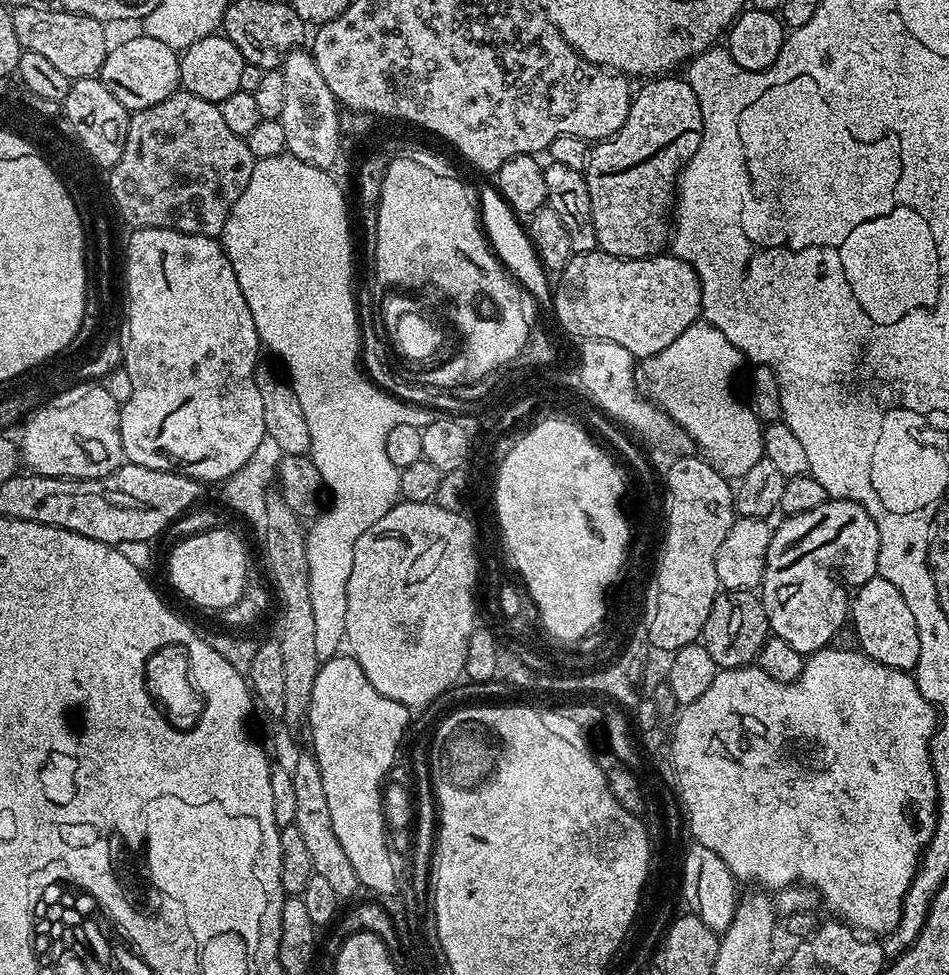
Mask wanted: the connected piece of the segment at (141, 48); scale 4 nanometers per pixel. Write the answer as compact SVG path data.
M137 34L133 40L122 41L117 48L116 45L109 47L98 78L106 90L110 90L110 94L122 102L122 106L137 112L170 98L181 87L180 56L177 49L166 46L166 42Z

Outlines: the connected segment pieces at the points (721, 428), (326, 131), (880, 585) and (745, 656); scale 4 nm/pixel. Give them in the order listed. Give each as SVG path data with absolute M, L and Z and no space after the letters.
M697 322L682 330L682 334L674 338L670 346L666 346L666 350L658 350L658 354L647 357L638 368L647 395L692 437L695 447L703 453L708 463L732 482L739 480L746 474L746 470L754 467L754 462L765 459L766 456L764 432L760 429L762 421L752 411L751 403L736 393L736 375L740 372L740 360L742 361L740 349L732 345L730 338L726 338L722 330L707 322Z
M299 48L291 52L281 64L280 71L286 85L279 122L285 131L287 153L315 168L324 171L333 169L338 158L338 150L341 151L342 148L338 120L339 104L326 82L321 81L317 64L314 63L309 51Z
M878 574L856 589L850 600L850 628L856 631L859 651L864 652L874 662L890 666L894 670L912 672L918 662L918 626L914 614L906 606L906 598L891 582L886 582Z
M721 591L714 606L710 606L710 615L706 626L702 626L700 640L706 654L714 658L717 669L747 668L759 657L762 646L770 635L764 601L755 591L729 592Z

